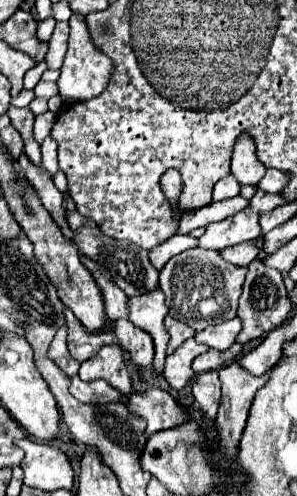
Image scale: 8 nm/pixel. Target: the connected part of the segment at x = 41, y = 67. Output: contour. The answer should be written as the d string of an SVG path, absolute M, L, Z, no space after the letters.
M45 62L35 64L35 66L25 74L25 78L23 78L25 88L27 88L27 90L33 90L33 88L35 88L35 84L39 82L39 78L41 78L41 74L43 74L45 70L47 70L47 68L45 68Z

